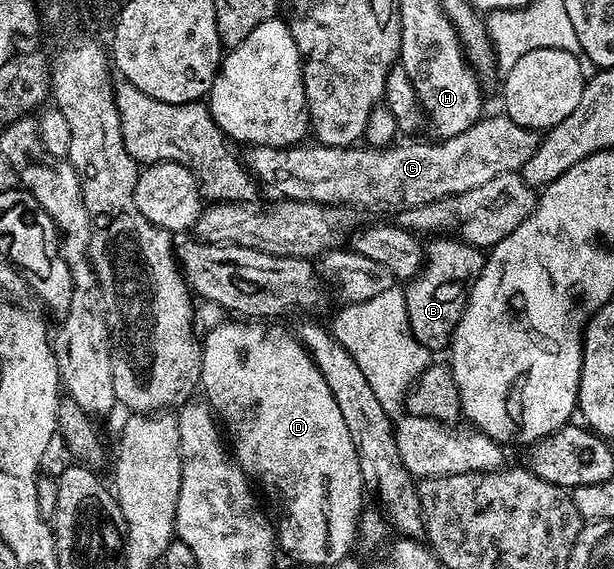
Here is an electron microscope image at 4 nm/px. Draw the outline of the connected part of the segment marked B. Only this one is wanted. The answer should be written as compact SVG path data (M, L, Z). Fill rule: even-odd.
M450 234L440 235L432 240L435 241L426 245L423 267L416 276L406 281L403 288L405 310L409 314L409 326L413 338L417 338L417 342L421 342L421 346L425 346L428 350L446 349L450 345L457 322L463 317L463 311L467 308L467 296L471 292L471 287L475 285L475 280L481 274L485 259L484 249L475 248Z

